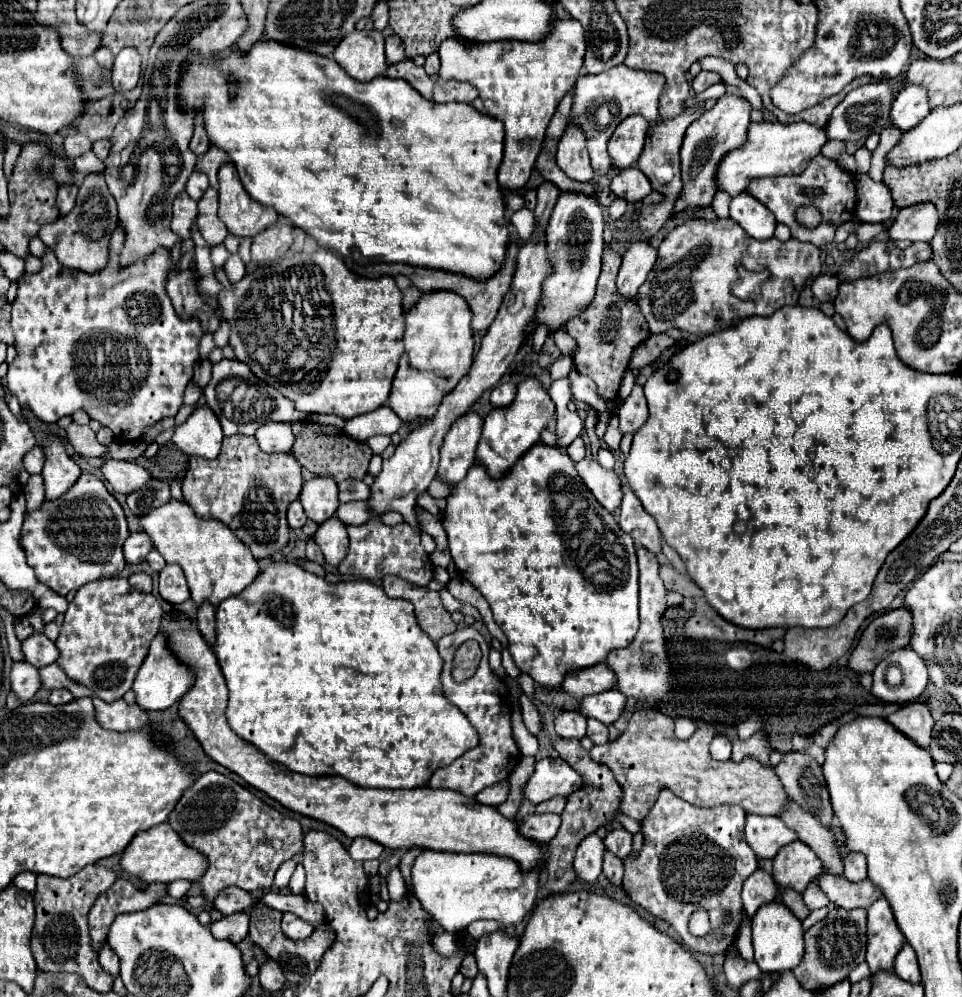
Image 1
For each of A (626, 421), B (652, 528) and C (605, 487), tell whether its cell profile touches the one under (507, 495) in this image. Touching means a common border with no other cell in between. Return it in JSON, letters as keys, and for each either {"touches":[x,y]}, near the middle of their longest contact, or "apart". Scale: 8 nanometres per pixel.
{"A":"apart","B":{"touches":[627,534]},"C":{"touches":[589,490]}}

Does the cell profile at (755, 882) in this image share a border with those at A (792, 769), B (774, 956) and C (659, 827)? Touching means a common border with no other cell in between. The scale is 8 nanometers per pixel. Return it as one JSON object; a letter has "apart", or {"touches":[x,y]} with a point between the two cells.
{"A":"apart","B":{"touches":[762,905]},"C":{"touches":[743,884]}}

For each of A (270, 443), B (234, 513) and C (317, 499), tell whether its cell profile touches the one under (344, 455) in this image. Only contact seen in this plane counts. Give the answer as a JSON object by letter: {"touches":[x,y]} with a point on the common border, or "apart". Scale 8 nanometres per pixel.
{"A":{"touches":[293,435]},"B":{"touches":[295,459]},"C":{"touches":[329,475]}}

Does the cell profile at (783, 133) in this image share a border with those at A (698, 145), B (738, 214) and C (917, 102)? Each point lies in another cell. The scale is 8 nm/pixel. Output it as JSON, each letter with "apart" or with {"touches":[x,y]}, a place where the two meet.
{"A":{"touches":[727,152]},"B":{"touches":[738,194]},"C":"apart"}

